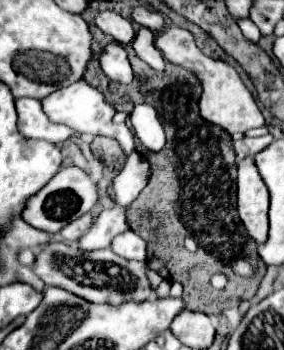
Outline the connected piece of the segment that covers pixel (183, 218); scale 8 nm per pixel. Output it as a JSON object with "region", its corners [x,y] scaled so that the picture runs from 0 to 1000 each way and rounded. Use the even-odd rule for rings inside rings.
{"region":[[[454,126],[440,131],[440,143],[454,149],[454,171],[475,206],[482,234],[468,246],[482,246],[482,263],[511,263],[511,291],[539,297],[574,343],[581,360],[581,383],[588,383],[588,423],[518,446],[525,469],[532,469],[532,509],[525,526],[504,537],[504,549],[482,560],[482,571],[447,594],[447,634],[461,646],[468,663],[482,663],[511,691],[518,691],[518,754],[560,777],[581,800],[630,800],[644,811],[644,851],[658,863],[665,886],[694,886],[694,891],[722,891],[722,897],[757,897],[778,891],[806,874],[835,874],[856,857],[877,857],[884,846],[898,846],[905,817],[919,811],[919,794],[933,789],[933,754],[919,749],[919,737],[905,731],[905,697],[898,686],[863,663],[863,646],[835,611],[835,531],[827,531],[827,509],[835,509],[835,463],[827,463],[827,434],[820,434],[820,406],[813,389],[771,366],[750,360],[722,343],[708,343],[701,331],[701,309],[694,309],[694,286],[708,274],[708,234],[694,229],[687,211],[623,194],[623,189],[588,189],[567,211],[553,211],[546,200],[532,200],[511,177],[496,177],[482,166],[482,154],[468,149],[468,137],[454,137]],[[518,217],[518,234],[496,240],[489,223]],[[539,257],[546,269],[525,274],[518,263]],[[680,674],[687,686],[701,686],[701,714],[694,726],[651,720],[651,680]],[[835,743],[870,743],[898,783],[877,794],[835,789],[813,760]],[[757,777],[785,777],[806,794],[806,811],[792,829],[764,834],[736,817],[736,794]]]}

